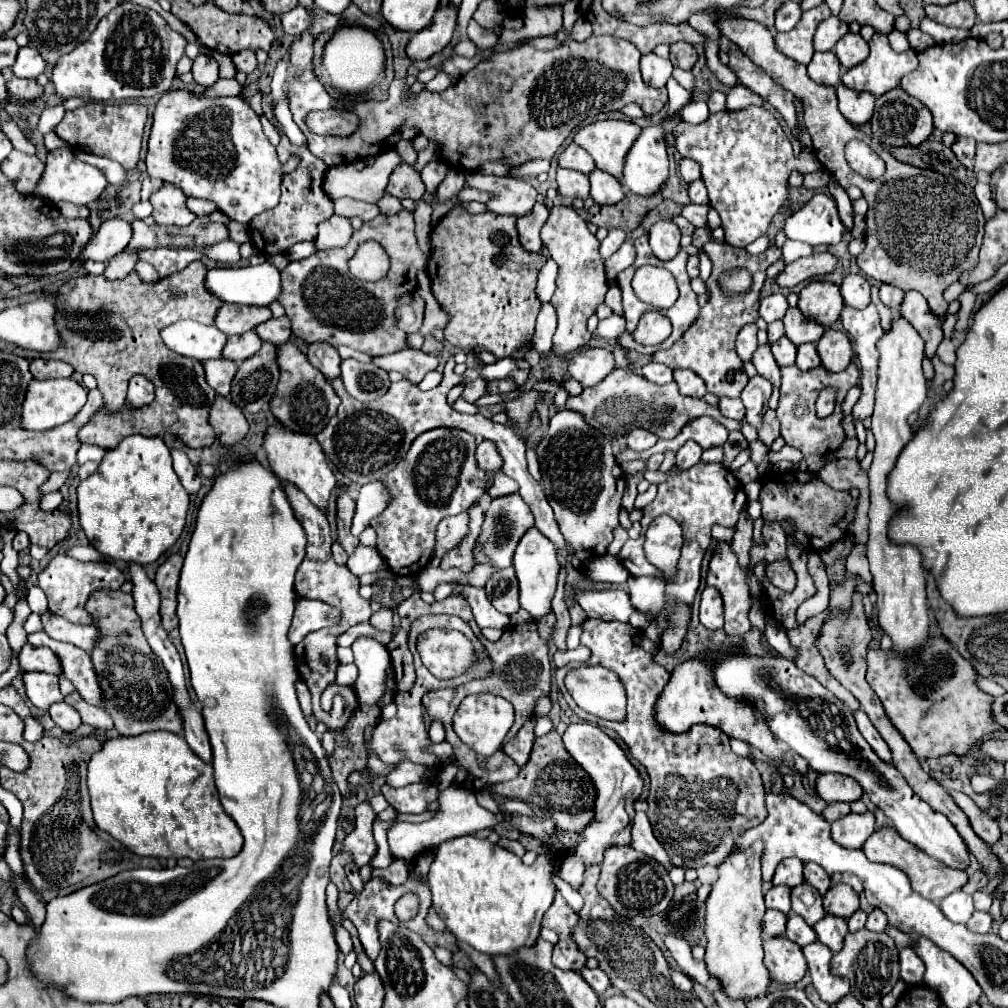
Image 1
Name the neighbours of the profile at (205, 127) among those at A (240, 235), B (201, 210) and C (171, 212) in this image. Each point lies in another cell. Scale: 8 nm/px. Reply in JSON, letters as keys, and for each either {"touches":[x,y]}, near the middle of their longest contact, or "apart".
{"A":{"touches":[239,222]},"B":{"touches":[204,199]},"C":{"touches":[178,185]}}

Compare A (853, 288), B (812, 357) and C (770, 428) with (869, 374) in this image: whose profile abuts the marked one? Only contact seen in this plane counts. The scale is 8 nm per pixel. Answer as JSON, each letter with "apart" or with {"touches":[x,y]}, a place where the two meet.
{"A":{"touches":[857,308]},"B":"apart","C":"apart"}

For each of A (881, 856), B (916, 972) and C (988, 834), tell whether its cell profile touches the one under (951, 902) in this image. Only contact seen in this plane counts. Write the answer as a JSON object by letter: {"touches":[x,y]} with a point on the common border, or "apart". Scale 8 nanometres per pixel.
{"A":{"touches":[949,894]},"B":"apart","C":"apart"}

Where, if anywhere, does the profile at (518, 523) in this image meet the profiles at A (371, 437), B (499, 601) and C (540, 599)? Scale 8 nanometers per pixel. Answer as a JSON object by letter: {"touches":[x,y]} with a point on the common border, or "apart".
{"A":{"touches":[528,507]},"B":{"touches":[504,567]},"C":{"touches":[518,542]}}

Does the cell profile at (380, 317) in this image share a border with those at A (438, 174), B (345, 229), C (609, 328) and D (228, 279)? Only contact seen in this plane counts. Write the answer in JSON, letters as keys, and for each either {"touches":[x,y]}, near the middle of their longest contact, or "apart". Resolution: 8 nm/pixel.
{"A":"apart","B":{"touches":[337,247]},"C":"apart","D":{"touches":[280,287]}}

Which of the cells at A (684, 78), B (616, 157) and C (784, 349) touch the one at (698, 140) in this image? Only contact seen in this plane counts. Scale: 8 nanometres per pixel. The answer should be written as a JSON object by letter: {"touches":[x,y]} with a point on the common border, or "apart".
{"A":"apart","B":"apart","C":"apart"}

